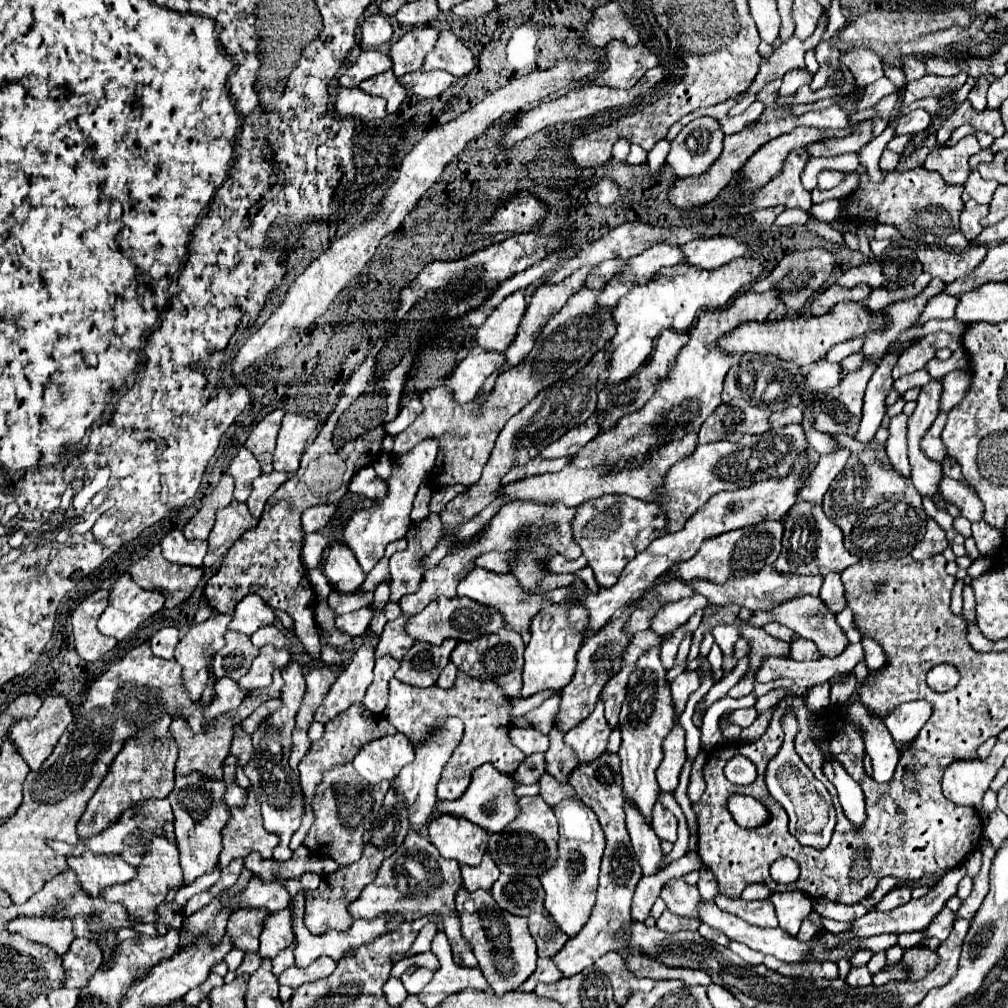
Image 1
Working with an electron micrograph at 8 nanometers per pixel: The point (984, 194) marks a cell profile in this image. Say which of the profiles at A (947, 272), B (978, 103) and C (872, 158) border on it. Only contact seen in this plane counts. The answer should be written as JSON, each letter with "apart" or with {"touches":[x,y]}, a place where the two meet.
{"A":"apart","B":"apart","C":"apart"}

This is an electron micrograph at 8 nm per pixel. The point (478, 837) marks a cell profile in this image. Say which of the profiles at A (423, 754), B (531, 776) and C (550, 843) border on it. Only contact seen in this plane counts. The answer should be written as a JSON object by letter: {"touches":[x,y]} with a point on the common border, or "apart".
{"A":{"touches":[427,824]},"B":"apart","C":{"touches":[487,843]}}

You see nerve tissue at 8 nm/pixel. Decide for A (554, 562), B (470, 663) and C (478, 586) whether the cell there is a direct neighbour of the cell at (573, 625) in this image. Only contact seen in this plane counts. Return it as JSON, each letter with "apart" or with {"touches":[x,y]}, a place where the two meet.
{"A":"apart","B":{"touches":[523,657]},"C":{"touches":[534,617]}}

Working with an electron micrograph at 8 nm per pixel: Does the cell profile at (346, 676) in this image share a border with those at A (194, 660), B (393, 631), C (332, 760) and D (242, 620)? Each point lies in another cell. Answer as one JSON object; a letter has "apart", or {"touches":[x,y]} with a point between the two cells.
{"A":"apart","B":{"touches":[375,650]},"C":{"touches":[343,711]},"D":"apart"}

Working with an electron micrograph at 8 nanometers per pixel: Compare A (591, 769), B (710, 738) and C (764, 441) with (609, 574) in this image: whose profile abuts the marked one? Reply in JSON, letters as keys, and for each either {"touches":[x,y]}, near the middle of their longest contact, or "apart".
{"A":"apart","B":"apart","C":{"touches":[666,515]}}

